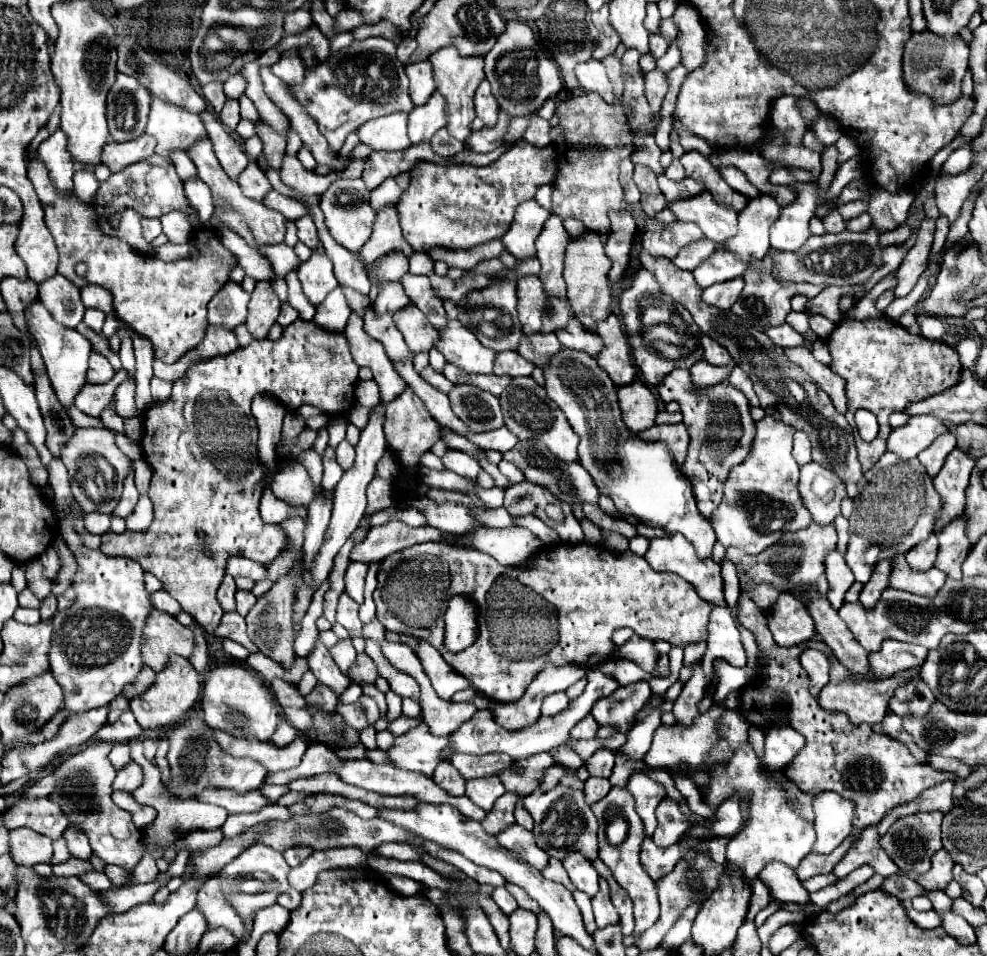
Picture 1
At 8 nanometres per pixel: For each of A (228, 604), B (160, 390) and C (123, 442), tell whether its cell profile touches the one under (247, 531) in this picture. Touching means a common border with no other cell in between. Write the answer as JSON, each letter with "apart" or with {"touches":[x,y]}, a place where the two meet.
{"A":{"touches":[216,592]},"B":{"touches":[167,397]},"C":{"touches":[141,448]}}

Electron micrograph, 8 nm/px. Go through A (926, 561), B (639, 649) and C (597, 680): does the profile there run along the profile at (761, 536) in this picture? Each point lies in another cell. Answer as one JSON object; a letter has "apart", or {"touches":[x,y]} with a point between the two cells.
{"A":"apart","B":"apart","C":"apart"}

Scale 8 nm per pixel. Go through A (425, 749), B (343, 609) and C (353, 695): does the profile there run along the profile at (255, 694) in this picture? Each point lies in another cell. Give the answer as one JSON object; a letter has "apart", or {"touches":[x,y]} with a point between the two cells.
{"A":"apart","B":"apart","C":"apart"}

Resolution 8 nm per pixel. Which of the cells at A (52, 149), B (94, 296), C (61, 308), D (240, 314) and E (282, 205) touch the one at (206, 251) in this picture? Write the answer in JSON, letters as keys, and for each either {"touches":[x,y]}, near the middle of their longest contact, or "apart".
{"A":{"touches":[49,177]},"B":{"touches":[105,290]},"C":{"touches":[69,280]},"D":{"touches":[210,300]},"E":"apart"}

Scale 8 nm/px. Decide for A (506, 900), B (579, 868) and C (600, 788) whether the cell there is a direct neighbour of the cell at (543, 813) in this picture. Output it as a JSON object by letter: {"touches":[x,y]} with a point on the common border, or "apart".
{"A":"apart","B":{"touches":[579,852]},"C":{"touches":[584,798]}}

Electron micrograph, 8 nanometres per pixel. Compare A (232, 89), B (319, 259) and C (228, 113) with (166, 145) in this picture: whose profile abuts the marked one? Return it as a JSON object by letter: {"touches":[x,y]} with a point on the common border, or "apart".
{"A":"apart","B":"apart","C":"apart"}

